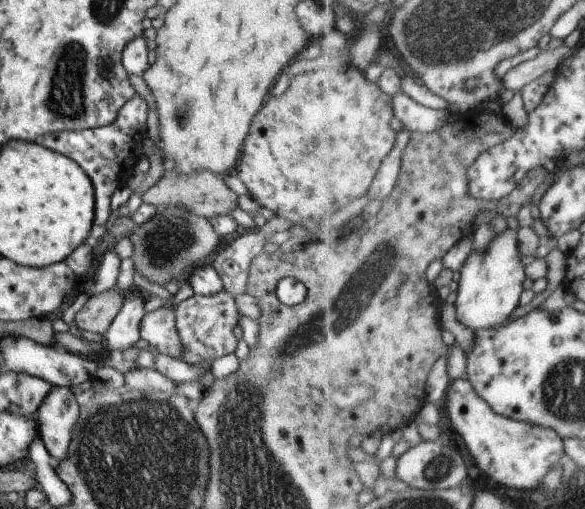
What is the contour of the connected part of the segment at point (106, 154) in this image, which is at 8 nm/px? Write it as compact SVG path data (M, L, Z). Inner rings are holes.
M138 94L131 96L117 111L111 123L86 130L56 131L43 135L41 145L67 156L77 163L91 180L94 193L92 225L106 225L109 211L109 197L121 185L121 175L129 171L129 163L135 163L141 155L142 139L146 137L146 104Z

